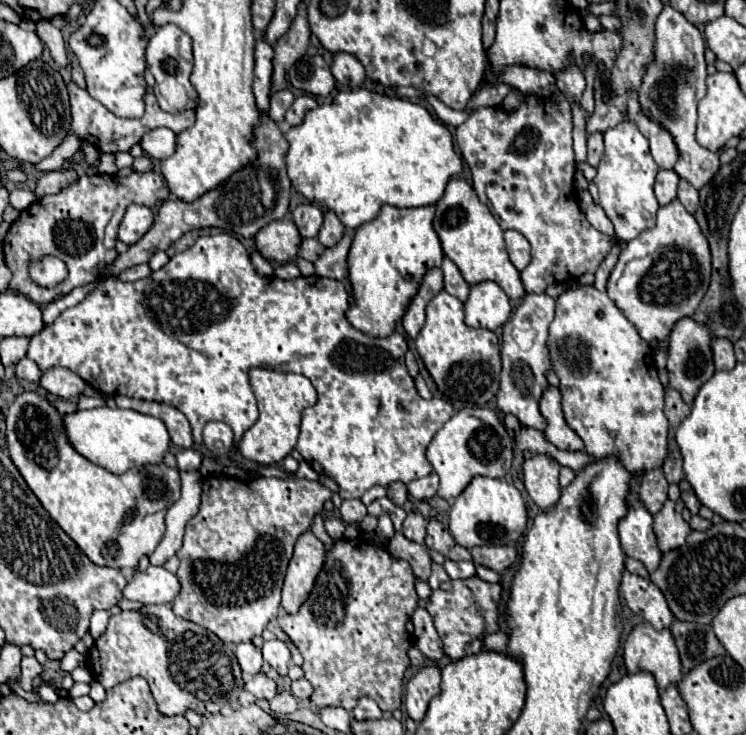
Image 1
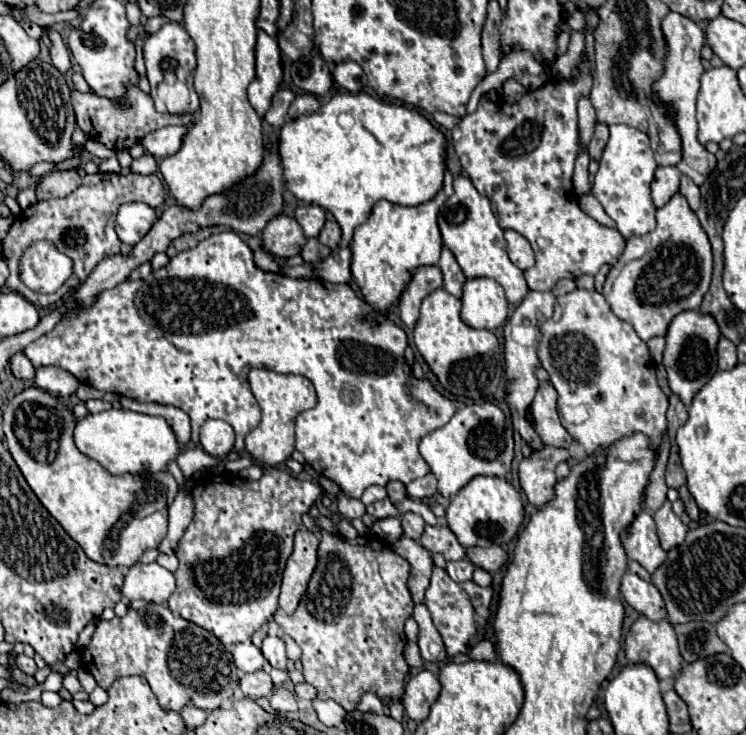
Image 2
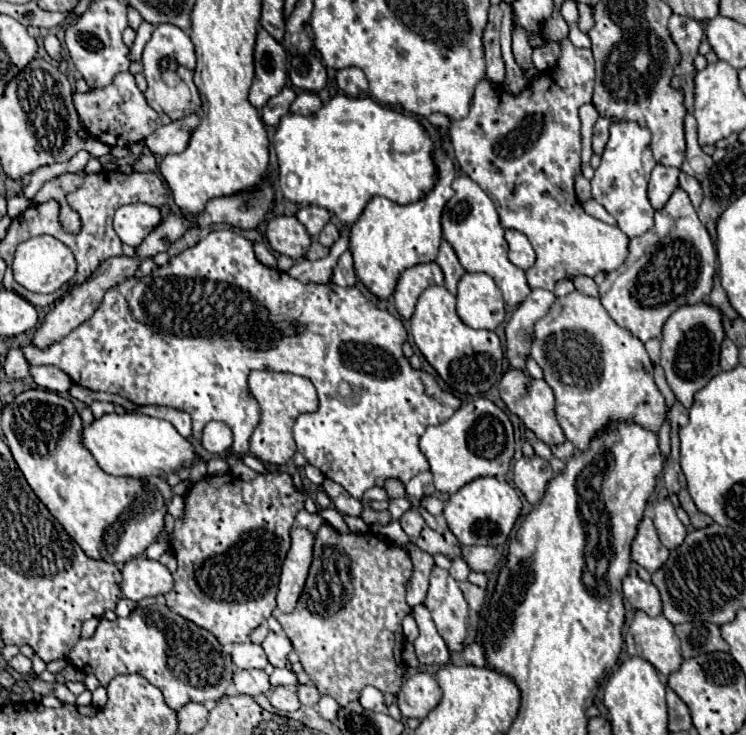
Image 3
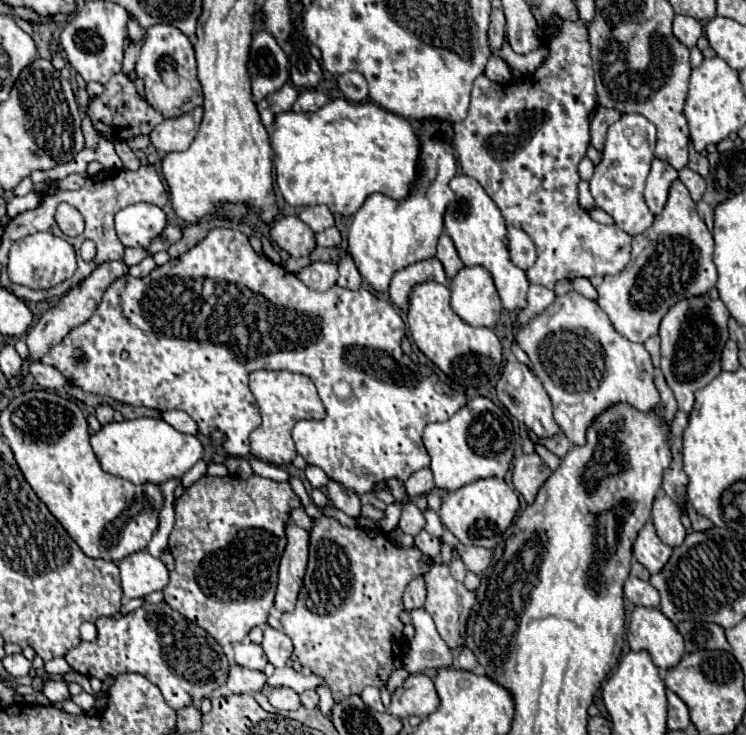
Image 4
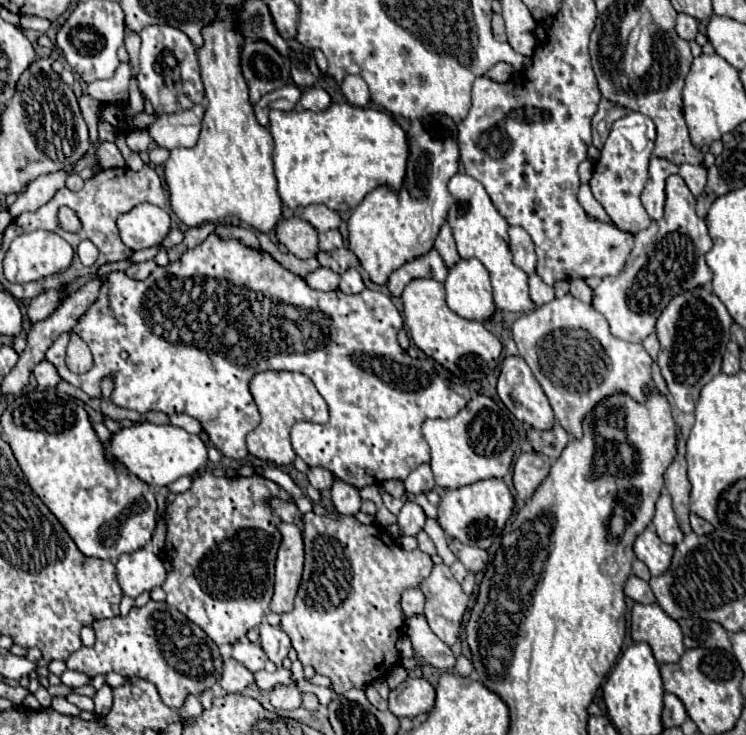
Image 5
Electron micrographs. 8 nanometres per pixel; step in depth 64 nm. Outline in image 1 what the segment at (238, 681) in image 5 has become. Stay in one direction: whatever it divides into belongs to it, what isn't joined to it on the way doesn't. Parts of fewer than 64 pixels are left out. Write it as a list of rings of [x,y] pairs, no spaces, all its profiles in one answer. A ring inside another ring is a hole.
[[[256,674],[252,678],[246,680],[244,690],[252,692],[256,698],[264,698],[264,700],[272,700],[278,694],[278,684],[274,680],[270,680],[266,674]]]

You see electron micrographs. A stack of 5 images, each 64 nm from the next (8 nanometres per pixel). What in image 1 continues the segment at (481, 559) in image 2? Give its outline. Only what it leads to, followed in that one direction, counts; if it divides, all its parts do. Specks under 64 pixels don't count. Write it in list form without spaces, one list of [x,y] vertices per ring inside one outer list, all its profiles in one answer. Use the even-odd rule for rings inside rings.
[[[480,546],[472,548],[474,564],[482,564],[496,572],[504,572],[506,568],[518,562],[518,552],[514,546]]]

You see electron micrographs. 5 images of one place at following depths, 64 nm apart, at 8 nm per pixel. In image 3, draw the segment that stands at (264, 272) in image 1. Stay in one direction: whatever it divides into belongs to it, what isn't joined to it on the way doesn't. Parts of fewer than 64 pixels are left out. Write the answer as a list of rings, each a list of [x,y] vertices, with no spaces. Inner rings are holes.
[[[258,242],[258,244],[254,244],[254,252],[256,252],[256,258],[258,258],[264,266],[268,266],[268,268],[276,268],[276,258],[274,258],[274,254],[270,252],[270,248],[266,246],[266,242]]]

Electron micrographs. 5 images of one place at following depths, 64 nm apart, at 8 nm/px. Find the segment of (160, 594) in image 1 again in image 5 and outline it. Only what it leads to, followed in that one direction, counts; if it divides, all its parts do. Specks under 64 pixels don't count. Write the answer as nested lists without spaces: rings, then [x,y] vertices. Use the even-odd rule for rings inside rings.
[[[148,546],[132,554],[122,554],[116,562],[116,572],[122,592],[130,598],[140,596],[142,592],[152,592],[162,586],[166,578],[162,560]]]

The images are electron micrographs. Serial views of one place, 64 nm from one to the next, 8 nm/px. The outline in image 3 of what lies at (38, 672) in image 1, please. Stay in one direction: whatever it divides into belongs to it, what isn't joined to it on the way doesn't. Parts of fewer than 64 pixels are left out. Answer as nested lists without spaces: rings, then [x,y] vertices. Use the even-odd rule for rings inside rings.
[[[16,654],[16,656],[10,660],[10,666],[14,666],[22,676],[26,676],[26,674],[32,672],[32,662],[30,662],[26,656],[22,656],[22,654]]]

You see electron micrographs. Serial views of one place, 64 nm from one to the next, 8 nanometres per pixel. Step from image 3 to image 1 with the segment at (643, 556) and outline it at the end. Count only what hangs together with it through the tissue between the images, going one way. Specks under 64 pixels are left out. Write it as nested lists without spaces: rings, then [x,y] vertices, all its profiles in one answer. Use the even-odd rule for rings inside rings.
[[[630,506],[628,514],[618,522],[622,550],[654,572],[660,564],[662,552],[658,550],[656,536],[652,532],[652,514],[644,506]]]

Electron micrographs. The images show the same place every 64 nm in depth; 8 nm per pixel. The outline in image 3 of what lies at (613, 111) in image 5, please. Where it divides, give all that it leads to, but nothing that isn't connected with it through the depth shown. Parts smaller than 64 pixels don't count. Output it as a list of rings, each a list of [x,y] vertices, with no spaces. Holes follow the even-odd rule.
[[[600,116],[596,126],[594,126],[594,138],[592,138],[592,150],[594,154],[602,154],[604,152],[604,146],[608,142],[608,126],[612,124],[610,118],[604,118]]]

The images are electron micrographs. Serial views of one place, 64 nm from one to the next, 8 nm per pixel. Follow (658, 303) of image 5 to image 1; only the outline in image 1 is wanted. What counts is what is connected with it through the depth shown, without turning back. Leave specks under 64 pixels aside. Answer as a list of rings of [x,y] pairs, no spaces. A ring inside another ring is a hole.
[[[674,200],[658,210],[658,222],[652,230],[644,230],[636,240],[626,244],[618,264],[614,266],[608,280],[608,296],[618,304],[624,316],[636,326],[638,334],[646,340],[664,340],[672,332],[672,326],[686,316],[692,316],[700,298],[706,294],[710,282],[710,248],[708,240],[700,232],[698,222],[686,208]]]

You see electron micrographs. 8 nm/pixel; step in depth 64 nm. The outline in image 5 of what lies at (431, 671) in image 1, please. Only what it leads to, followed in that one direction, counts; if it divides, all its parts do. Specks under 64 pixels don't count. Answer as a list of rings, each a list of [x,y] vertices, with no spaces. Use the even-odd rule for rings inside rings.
[[[406,678],[396,690],[390,692],[388,708],[398,718],[428,714],[434,708],[434,688],[426,678]]]

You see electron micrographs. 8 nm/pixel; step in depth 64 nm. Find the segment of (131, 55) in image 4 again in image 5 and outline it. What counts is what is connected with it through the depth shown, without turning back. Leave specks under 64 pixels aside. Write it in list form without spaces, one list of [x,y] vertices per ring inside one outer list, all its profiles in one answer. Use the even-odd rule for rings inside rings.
[[[130,62],[118,66],[114,78],[110,80],[96,80],[90,84],[90,96],[100,102],[120,102],[128,100],[128,86],[130,86]]]

